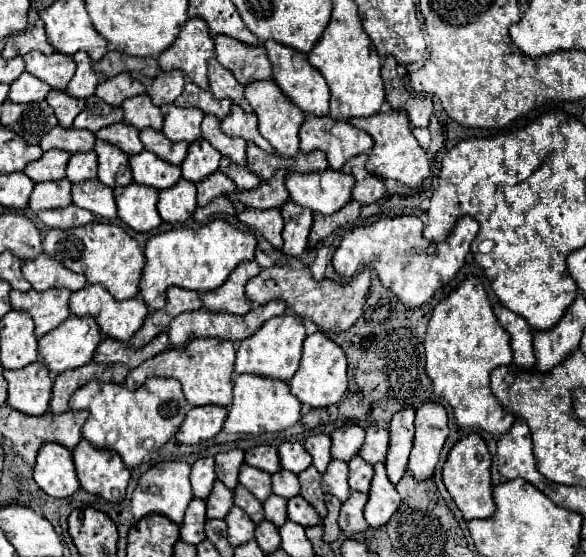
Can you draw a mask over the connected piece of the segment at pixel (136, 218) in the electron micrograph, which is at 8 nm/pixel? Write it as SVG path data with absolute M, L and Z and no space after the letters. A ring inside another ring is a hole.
M130 183L126 187L114 187L114 197L118 205L118 217L134 231L150 231L162 223L156 211L158 191L146 185Z

